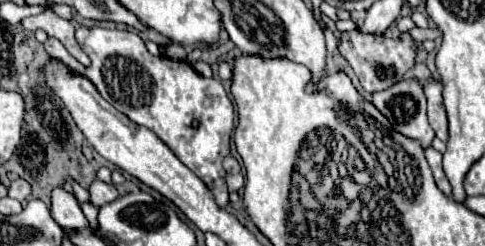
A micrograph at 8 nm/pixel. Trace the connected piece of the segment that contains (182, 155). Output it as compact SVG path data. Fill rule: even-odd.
M79 26L75 39L91 59L89 69L85 69L81 63L77 63L77 59L71 57L67 53L67 49L57 39L51 39L51 37L45 41L45 51L47 51L49 59L61 59L61 63L65 63L65 67L69 67L69 71L73 71L75 75L85 75L97 87L97 91L101 93L101 97L105 101L109 101L117 111L121 111L133 123L151 129L205 185L211 185L213 181L225 177L225 169L221 163L231 153L229 141L231 141L231 133L233 133L235 111L233 111L233 105L231 105L221 81L217 81L213 77L205 79L185 61L171 61L169 57L163 57L163 55L159 55L159 57L151 55L145 47L145 41L135 32ZM193 119L197 119L201 123L199 129L191 129Z

